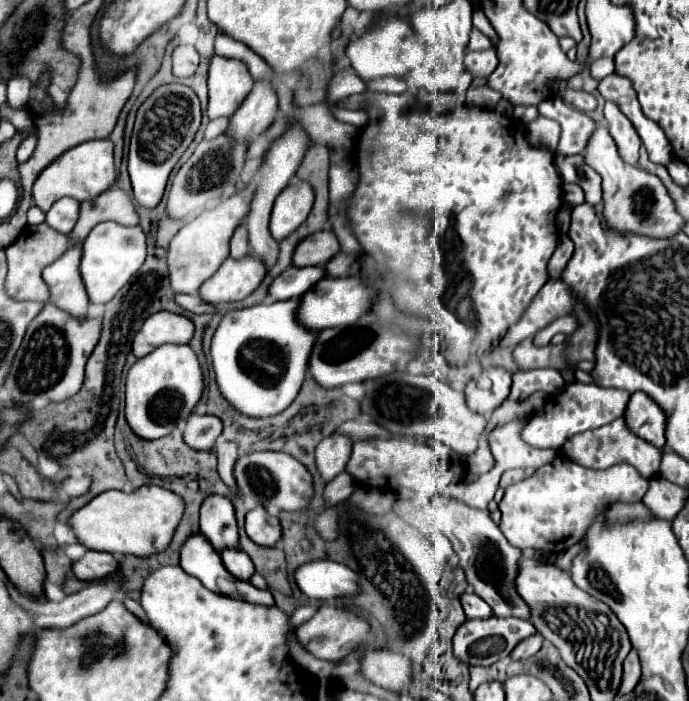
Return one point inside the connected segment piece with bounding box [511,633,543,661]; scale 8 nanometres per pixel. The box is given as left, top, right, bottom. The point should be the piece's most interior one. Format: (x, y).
(531, 645)

